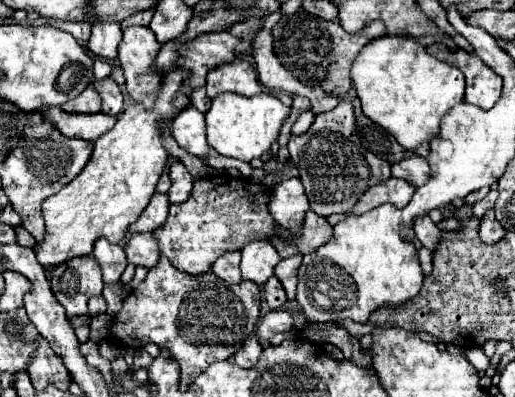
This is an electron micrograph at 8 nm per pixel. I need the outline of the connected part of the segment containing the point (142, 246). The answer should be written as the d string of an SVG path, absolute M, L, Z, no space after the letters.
M134 234L130 242L124 246L124 252L128 256L128 262L134 266L144 266L144 268L154 268L160 258L160 248L158 240L152 234Z

